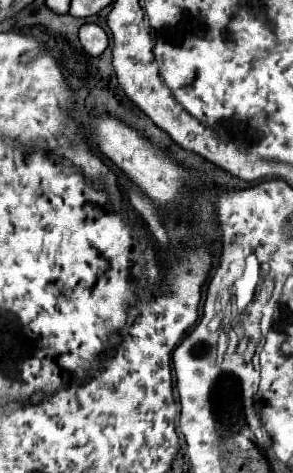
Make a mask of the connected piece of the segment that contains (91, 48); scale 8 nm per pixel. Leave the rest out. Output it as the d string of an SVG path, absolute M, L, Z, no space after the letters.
M93 23L81 25L79 41L81 41L85 53L91 55L91 57L99 57L107 49L107 45L109 45L107 33L99 25L93 25Z

